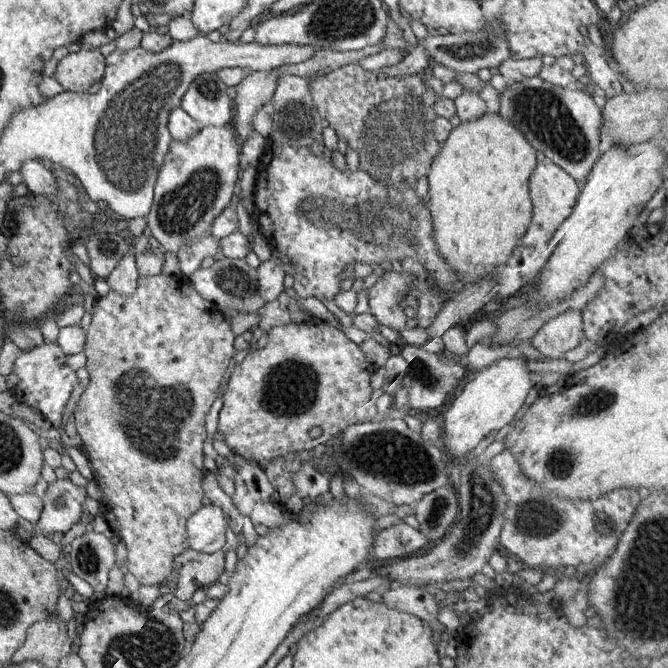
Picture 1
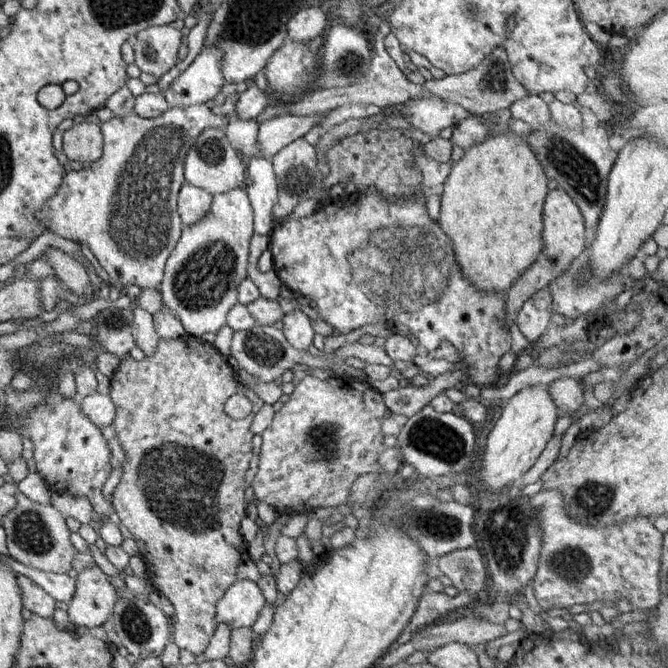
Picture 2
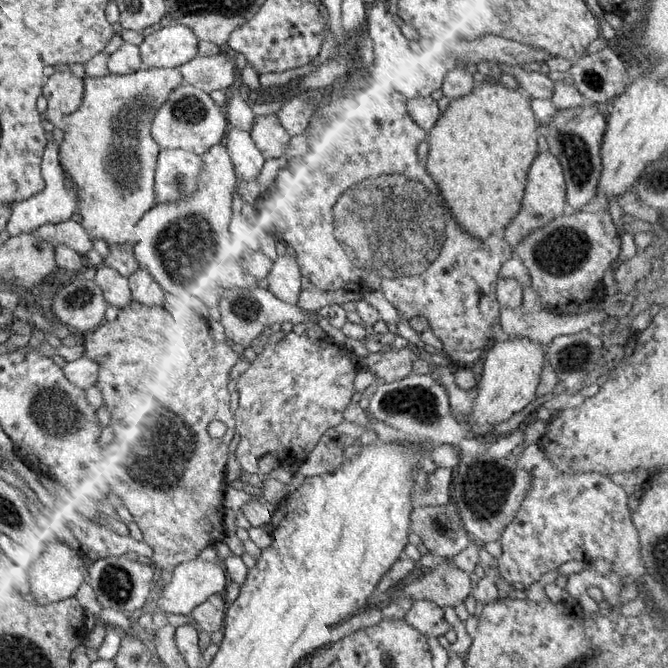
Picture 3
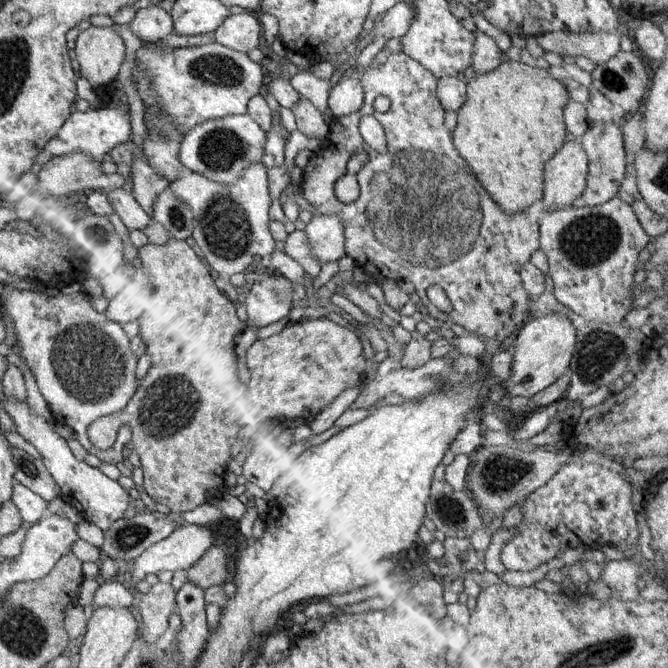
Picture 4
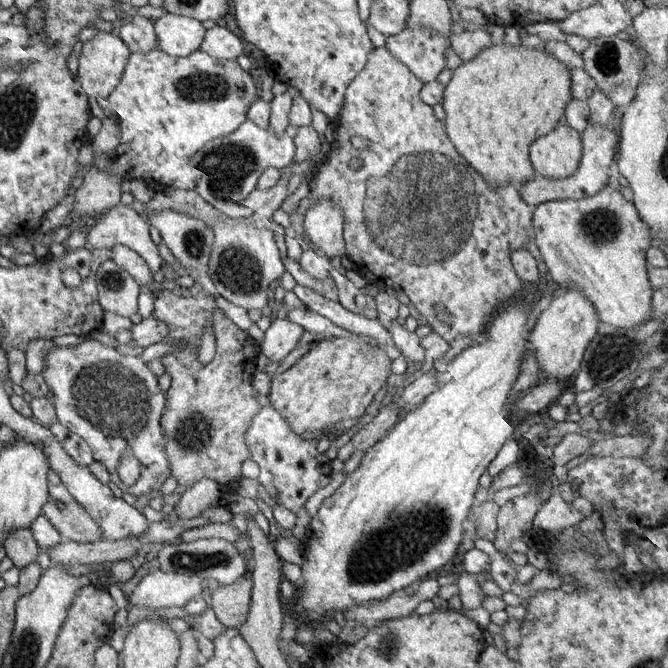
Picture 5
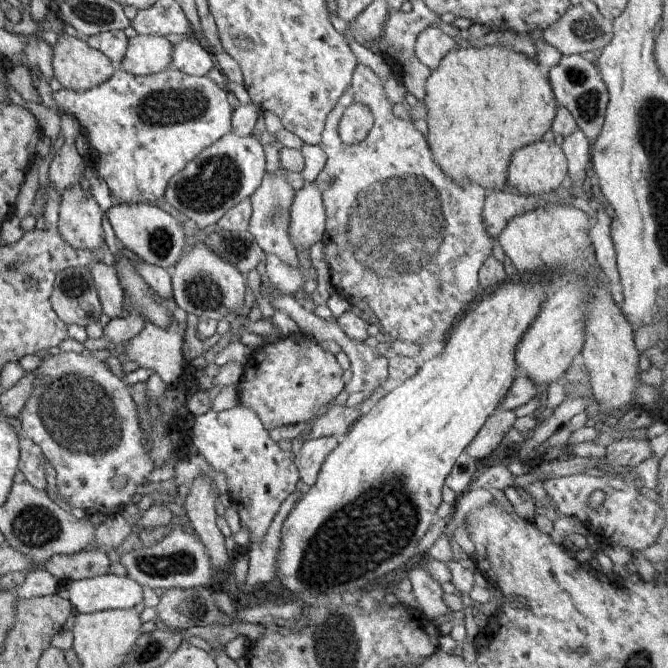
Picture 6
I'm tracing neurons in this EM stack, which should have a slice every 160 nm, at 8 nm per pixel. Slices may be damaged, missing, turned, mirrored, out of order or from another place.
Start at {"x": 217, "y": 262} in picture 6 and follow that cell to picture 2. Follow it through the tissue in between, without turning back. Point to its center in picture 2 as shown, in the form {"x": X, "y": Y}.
{"x": 202, "y": 277}

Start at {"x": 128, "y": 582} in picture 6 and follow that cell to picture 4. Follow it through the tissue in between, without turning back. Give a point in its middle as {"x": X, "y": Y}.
{"x": 185, "y": 548}

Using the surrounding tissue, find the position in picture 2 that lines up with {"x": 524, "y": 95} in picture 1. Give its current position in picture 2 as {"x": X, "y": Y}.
{"x": 526, "y": 133}

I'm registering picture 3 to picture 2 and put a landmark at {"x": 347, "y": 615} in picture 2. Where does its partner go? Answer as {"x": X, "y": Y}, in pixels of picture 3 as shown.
{"x": 315, "y": 575}

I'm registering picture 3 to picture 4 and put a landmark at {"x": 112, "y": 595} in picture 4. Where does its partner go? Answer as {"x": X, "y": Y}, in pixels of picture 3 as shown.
{"x": 111, "y": 637}

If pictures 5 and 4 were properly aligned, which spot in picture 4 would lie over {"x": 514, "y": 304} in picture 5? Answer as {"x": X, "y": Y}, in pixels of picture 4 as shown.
{"x": 512, "y": 304}

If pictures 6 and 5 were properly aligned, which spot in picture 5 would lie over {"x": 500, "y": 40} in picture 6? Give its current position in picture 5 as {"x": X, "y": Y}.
{"x": 523, "y": 17}

